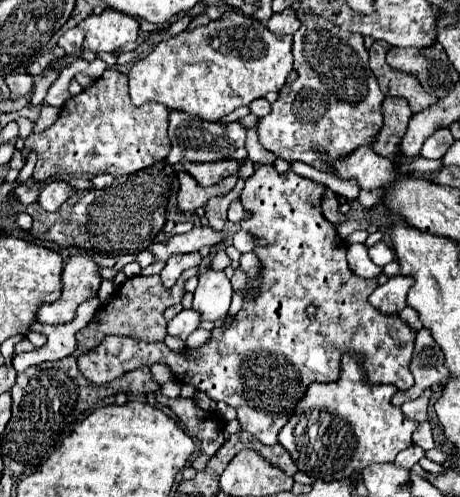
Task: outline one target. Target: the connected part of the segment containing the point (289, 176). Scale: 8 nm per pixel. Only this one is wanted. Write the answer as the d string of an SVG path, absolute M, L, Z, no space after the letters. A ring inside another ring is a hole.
M261 165L261 167L245 181L245 187L243 187L243 193L241 193L241 203L243 203L243 209L245 209L245 213L247 213L247 217L241 221L241 229L249 231L249 233L255 235L255 237L263 237L263 239L267 241L267 247L255 247L255 249L253 249L253 253L257 255L257 259L259 259L259 263L261 263L261 265L259 265L259 267L261 267L261 273L259 273L259 287L257 287L257 291L255 291L251 297L245 293L247 281L249 281L247 273L245 273L243 269L235 269L235 273L233 273L233 277L231 277L231 285L233 285L233 289L235 289L235 293L239 293L239 295L243 297L243 307L241 307L241 311L235 315L235 321L233 321L229 327L223 327L219 335L217 335L217 327L215 327L215 329L211 331L211 339L209 339L205 345L201 345L201 347L197 347L197 349L185 347L183 351L171 351L165 343L145 343L145 341L137 341L137 339L131 339L131 337L117 337L117 335L115 335L115 337L107 337L97 349L93 349L93 353L81 355L81 357L77 359L77 365L79 365L79 371L83 373L83 377L85 377L87 381L95 383L95 385L103 385L103 383L109 383L109 381L121 377L123 373L129 373L129 371L133 371L133 369L139 369L141 365L151 367L153 363L163 363L163 365L167 365L167 367L171 369L171 373L173 373L173 377L175 377L177 383L189 383L189 385L193 385L197 391L207 393L213 401L225 401L227 405L231 405L231 407L237 411L237 419L239 419L241 427L243 427L247 433L251 433L253 437L257 437L263 445L275 445L275 443L277 443L277 435L279 435L281 427L283 427L283 425L289 421L289 417L293 415L295 405L297 405L299 397L305 395L305 389L307 389L309 383L313 383L313 381L329 383L329 381L335 381L335 379L339 377L339 357L341 357L345 351L363 353L363 357L365 357L365 369L367 369L369 381L373 381L373 383L391 383L391 385L395 385L395 387L401 389L401 391L409 389L409 387L413 385L413 375L411 375L411 369L409 369L409 363L411 363L411 357L413 357L413 349L415 349L413 329L411 329L409 325L405 325L397 315L383 315L383 313L379 313L373 305L369 305L367 297L371 295L371 291L375 291L377 279L361 279L361 277L357 277L357 275L349 269L347 257L345 257L347 245L345 245L343 239L339 239L335 225L329 223L329 221L323 217L323 213L321 213L321 195L323 195L323 191L325 191L323 185L313 183L313 181L309 181L309 179L305 179L305 177L299 177L299 175L293 173L293 171L289 171L289 173L285 173L285 175L279 175L271 165ZM309 305L313 305L313 307L317 309L317 311L315 311L317 317L307 315L307 307L309 307Z

